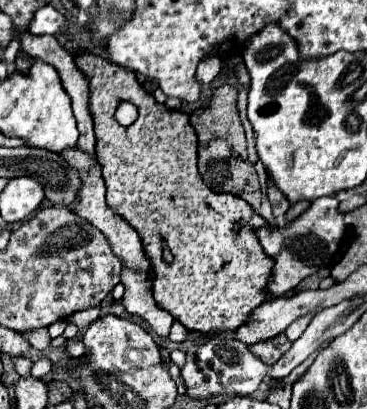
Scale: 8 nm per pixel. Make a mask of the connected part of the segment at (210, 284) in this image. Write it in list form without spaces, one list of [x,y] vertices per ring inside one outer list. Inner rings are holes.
[[[83,51],[81,55],[75,57],[75,63],[77,67],[83,71],[83,75],[89,79],[89,87],[91,87],[91,115],[93,115],[93,121],[95,121],[95,137],[97,137],[97,147],[95,147],[95,155],[97,155],[97,161],[101,163],[103,167],[103,179],[105,179],[105,185],[107,185],[107,203],[109,207],[113,207],[121,217],[125,217],[125,221],[139,233],[141,237],[141,243],[143,243],[143,251],[151,263],[151,269],[155,273],[155,281],[153,281],[153,297],[157,301],[157,305],[161,309],[167,309],[175,321],[183,323],[189,331],[199,331],[199,333],[221,333],[221,331],[233,331],[241,325],[245,325],[249,321],[249,315],[253,313],[255,307],[259,307],[263,301],[267,301],[267,295],[263,293],[263,287],[267,285],[267,279],[271,277],[271,267],[273,267],[273,259],[267,257],[259,245],[259,239],[257,235],[251,231],[251,229],[257,229],[257,227],[265,227],[269,225],[263,217],[259,217],[243,199],[231,195],[231,193],[215,193],[211,191],[203,181],[201,181],[201,175],[197,171],[197,137],[195,137],[195,131],[189,123],[189,115],[187,113],[181,113],[181,111],[173,111],[173,109],[167,109],[165,105],[157,103],[153,99],[153,95],[149,95],[139,83],[137,83],[137,77],[133,71],[125,69],[125,67],[117,67],[115,63],[109,63],[105,61],[103,57],[97,57],[93,53],[87,53]],[[121,101],[129,101],[137,107],[139,111],[139,117],[133,125],[129,127],[123,127],[117,123],[115,119],[115,109]],[[235,223],[241,223],[239,231],[233,231],[233,225]],[[163,249],[169,249],[171,255],[173,255],[173,261],[167,263],[163,259]]]

